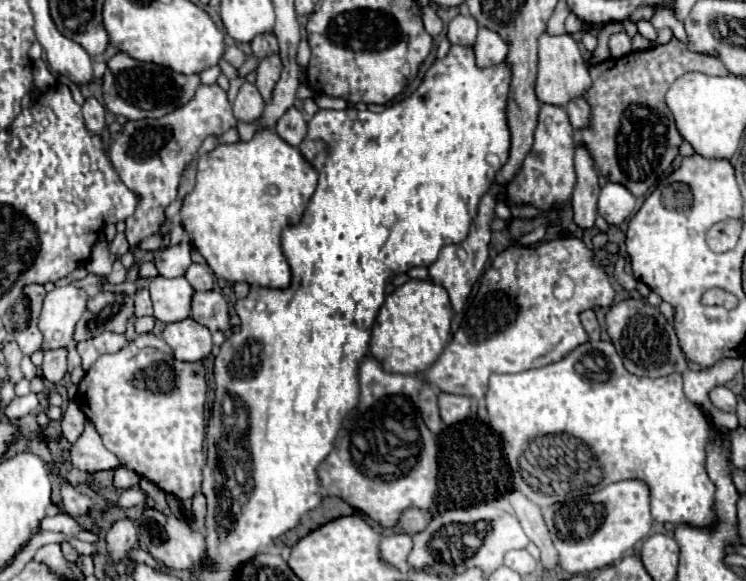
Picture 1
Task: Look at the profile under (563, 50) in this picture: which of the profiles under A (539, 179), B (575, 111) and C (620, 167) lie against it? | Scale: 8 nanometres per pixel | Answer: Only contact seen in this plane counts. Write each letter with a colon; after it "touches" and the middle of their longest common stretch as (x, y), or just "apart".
A: touches (554, 104)
B: touches (571, 99)
C: touches (590, 78)

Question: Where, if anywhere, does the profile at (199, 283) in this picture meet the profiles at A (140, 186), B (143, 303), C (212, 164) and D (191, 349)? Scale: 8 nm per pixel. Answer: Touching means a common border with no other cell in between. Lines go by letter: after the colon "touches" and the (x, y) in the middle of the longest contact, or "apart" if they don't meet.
A: apart
B: apart
C: touches (211, 271)
D: apart

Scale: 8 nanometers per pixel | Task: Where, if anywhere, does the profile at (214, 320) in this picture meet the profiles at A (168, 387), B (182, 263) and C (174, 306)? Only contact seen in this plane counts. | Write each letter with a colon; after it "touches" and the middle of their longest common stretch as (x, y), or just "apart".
A: apart
B: apart
C: touches (190, 304)

